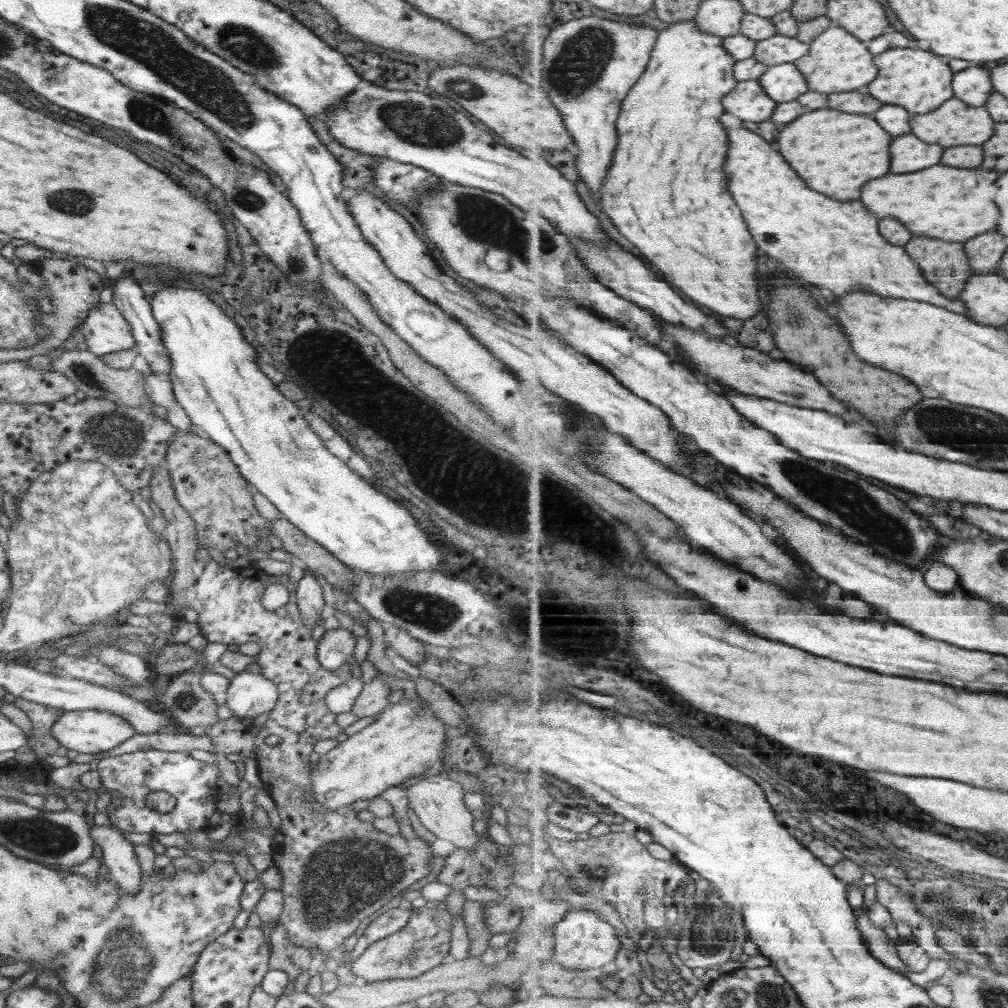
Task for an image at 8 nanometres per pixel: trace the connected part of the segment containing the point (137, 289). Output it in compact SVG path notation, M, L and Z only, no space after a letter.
M122 272L121 276L118 276L117 282L114 282L114 286L111 286L113 300L111 304L122 313L122 316L128 322L131 327L132 335L136 342L137 353L143 356L149 365L149 372L154 374L166 373L170 374L170 360L168 360L168 354L166 354L166 348L162 344L160 339L160 330L154 314L152 314L152 306L150 306L149 298L145 296L142 288L136 282L132 276L127 276L126 272Z

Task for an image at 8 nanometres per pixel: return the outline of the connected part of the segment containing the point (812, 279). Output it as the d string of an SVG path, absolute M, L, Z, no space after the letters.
M730 128L732 136L732 164L728 164L728 174L732 176L732 192L744 208L744 218L748 220L752 234L756 236L760 249L787 268L801 275L801 279L819 288L830 289L836 296L848 296L850 292L872 292L884 298L908 298L937 304L952 309L962 315L970 315L968 303L958 297L952 299L944 295L940 288L931 284L924 275L919 262L902 245L890 244L882 235L880 218L870 212L870 208L858 202L838 202L830 196L810 188L802 176L792 168L792 164L774 149L774 145L748 128Z

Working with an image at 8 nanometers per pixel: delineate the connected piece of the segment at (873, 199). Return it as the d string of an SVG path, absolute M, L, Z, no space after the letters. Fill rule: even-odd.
M936 166L924 172L912 174L892 174L880 180L872 180L868 188L864 188L864 202L876 212L880 218L898 216L912 228L918 236L936 236L952 242L966 242L980 234L994 230L1002 218L1000 206L992 200L996 192L996 180L1000 180L1000 172L990 170L962 170L954 166Z

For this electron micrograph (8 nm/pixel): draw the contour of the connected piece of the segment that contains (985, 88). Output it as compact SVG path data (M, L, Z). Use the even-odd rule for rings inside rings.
M971 66L956 73L954 87L956 97L977 107L986 107L988 99L997 92L992 81L992 70L982 66Z

